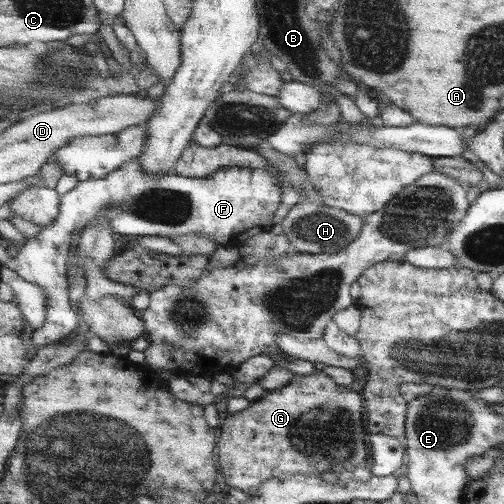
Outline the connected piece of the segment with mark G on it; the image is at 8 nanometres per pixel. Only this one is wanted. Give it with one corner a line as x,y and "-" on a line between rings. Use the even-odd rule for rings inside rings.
321,371
313,376
297,376
287,386
260,398
250,406
221,420
219,425
219,470
224,481
250,496
259,494
260,486
270,480
292,474
315,476
321,472
339,474
354,471
367,462
367,444
363,428
363,396
349,387
339,386

